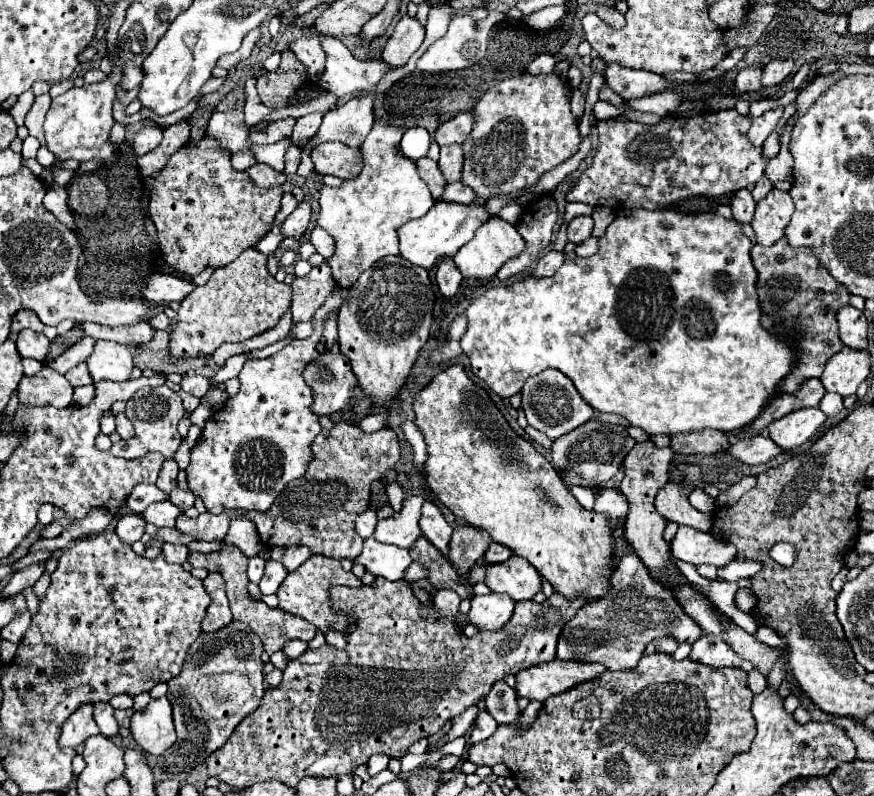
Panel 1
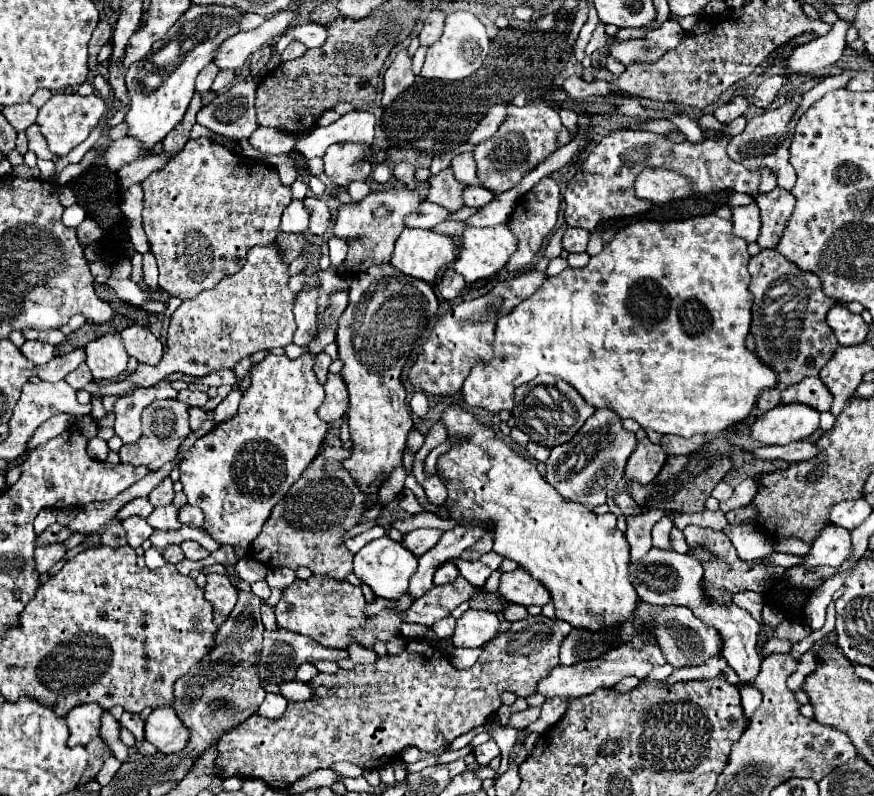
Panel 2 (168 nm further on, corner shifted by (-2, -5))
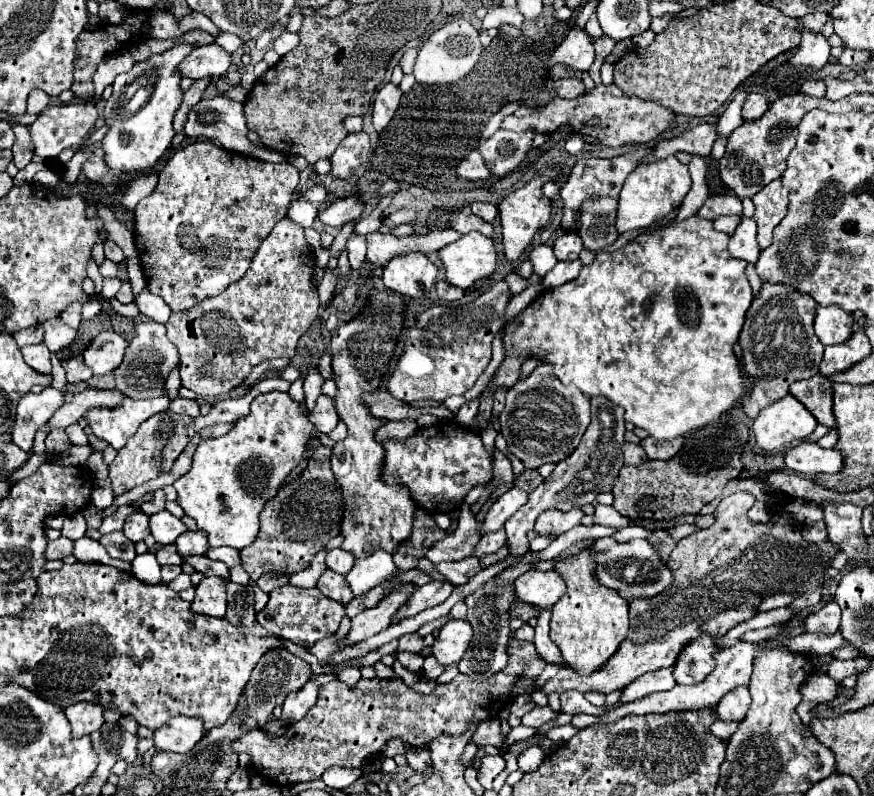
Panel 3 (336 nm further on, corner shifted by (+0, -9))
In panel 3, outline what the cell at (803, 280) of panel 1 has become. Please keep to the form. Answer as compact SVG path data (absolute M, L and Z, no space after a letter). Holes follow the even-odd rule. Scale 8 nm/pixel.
M763 284L759 298L753 300L747 310L747 318L739 336L743 348L743 374L753 378L753 388L741 398L743 412L755 418L761 408L787 396L789 386L795 380L805 380L819 374L819 364L823 358L823 344L813 332L813 316L817 304L811 296L801 296L793 288L781 284Z

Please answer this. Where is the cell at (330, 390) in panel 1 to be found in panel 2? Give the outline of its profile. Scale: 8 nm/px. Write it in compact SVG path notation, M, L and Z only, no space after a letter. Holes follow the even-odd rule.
M329 374L325 382L325 400L317 410L319 416L325 422L335 422L347 412L347 404L349 404L349 392L345 380L339 374Z

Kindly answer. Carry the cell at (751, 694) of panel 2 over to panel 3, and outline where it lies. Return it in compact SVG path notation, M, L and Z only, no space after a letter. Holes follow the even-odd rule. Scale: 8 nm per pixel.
M715 720L713 722L713 730L715 730L715 736L717 738L731 738L731 734L737 730L737 724L739 722L721 722L721 720Z

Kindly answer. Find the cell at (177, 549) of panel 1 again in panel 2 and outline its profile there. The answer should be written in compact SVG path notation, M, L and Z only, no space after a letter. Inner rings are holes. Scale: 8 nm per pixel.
M167 546L167 548L163 550L163 558L165 558L167 562L171 562L171 564L179 564L179 562L185 558L185 554L183 554L183 550L181 550L179 546Z

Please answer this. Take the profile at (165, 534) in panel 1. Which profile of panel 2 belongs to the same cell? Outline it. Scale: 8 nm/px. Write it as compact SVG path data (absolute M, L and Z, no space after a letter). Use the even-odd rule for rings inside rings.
M185 540L185 542L181 542L179 546L181 546L181 550L185 552L185 558L189 558L189 560L201 560L201 558L207 558L207 556L211 554L211 552L205 550L199 542L193 542L193 540Z

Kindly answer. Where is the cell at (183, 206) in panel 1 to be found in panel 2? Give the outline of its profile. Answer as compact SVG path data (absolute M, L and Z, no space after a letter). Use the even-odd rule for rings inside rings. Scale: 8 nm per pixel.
M211 138L189 140L163 170L149 174L141 186L145 192L145 234L159 264L159 286L181 300L195 298L203 290L211 290L221 278L239 272L249 248L271 244L279 234L281 214L291 202L291 188L279 182L275 168L243 164L231 150Z

